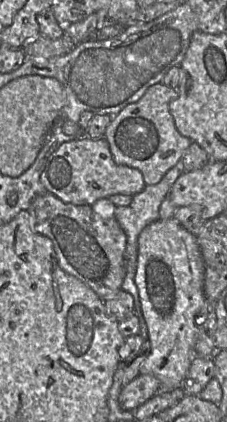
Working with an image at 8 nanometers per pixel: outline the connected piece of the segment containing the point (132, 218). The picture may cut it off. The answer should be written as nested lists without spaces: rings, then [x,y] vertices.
[[[180,160],[174,167],[166,172],[161,181],[155,185],[146,185],[145,188],[133,195],[132,202],[128,206],[117,206],[115,208],[115,217],[118,221],[120,227],[126,234],[126,249],[124,253],[124,261],[125,261],[125,277],[122,283],[122,289],[133,296],[134,301],[134,314],[139,318],[140,325],[140,335],[144,340],[148,339],[148,329],[147,324],[144,319],[141,301],[139,298],[138,288],[135,283],[135,273],[137,268],[137,254],[138,254],[138,237],[140,232],[149,224],[155,222],[160,219],[159,210],[161,203],[165,199],[165,197],[169,194],[173,184],[180,177],[181,174],[185,172],[184,165],[182,160]]]

